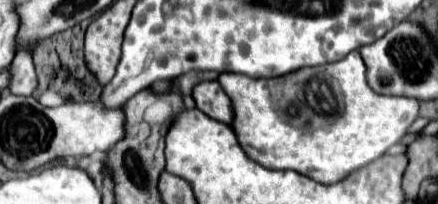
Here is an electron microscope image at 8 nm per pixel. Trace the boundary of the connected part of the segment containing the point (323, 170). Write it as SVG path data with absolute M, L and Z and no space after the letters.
M351 51L341 61L325 67L331 77L341 85L345 97L345 113L331 125L315 129L313 133L299 133L285 121L279 121L271 107L267 87L261 87L261 79L251 79L239 73L221 73L219 83L233 103L233 131L241 149L259 165L269 169L293 169L319 183L337 183L347 173L379 159L391 145L399 143L407 127L417 119L419 101L409 97L379 95L369 89L365 79L365 65L359 51Z

